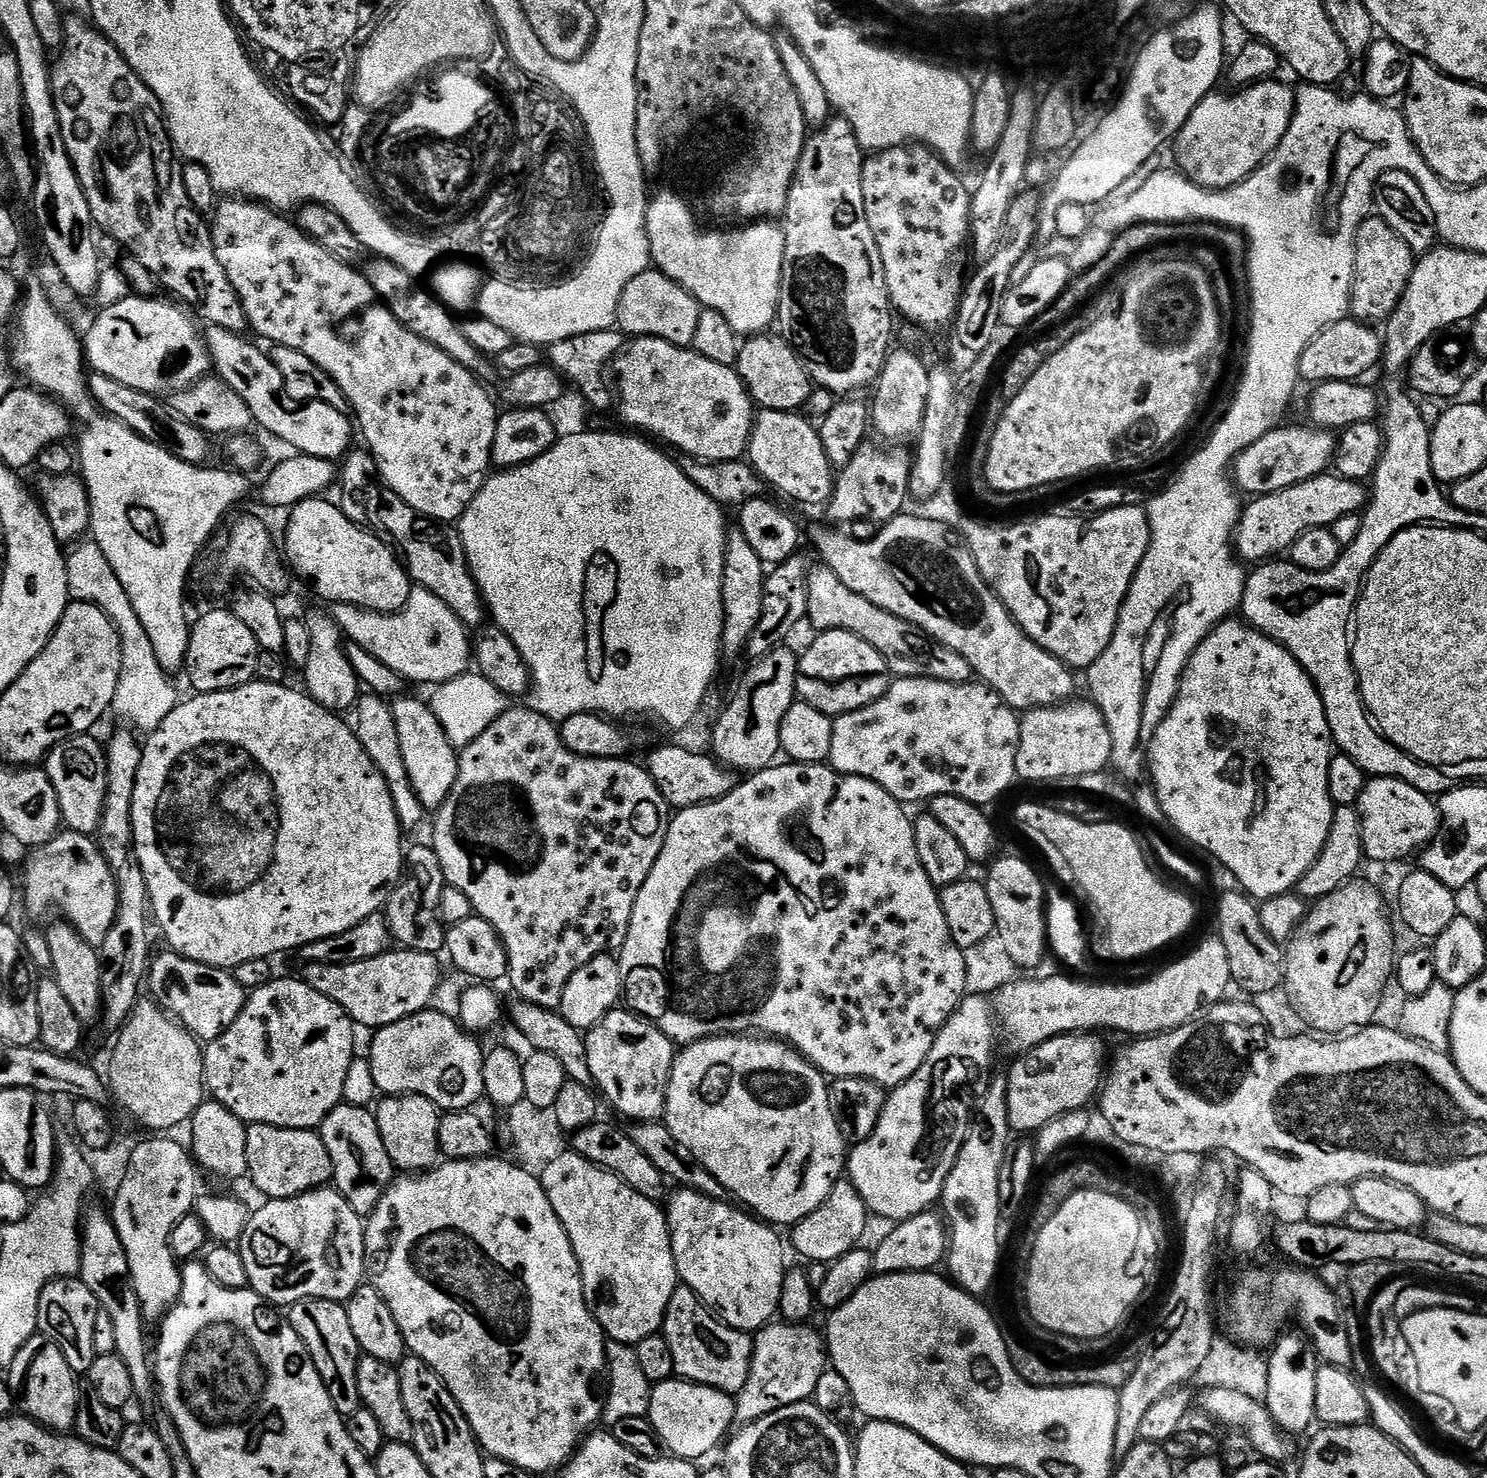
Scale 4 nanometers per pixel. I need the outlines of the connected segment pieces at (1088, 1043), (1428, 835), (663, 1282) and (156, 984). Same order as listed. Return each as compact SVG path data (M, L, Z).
M1069 1034L1050 1038L1036 1048L1017 1055L1012 1064L1012 1069L1006 1073L1008 1081L1008 1127L1013 1133L1031 1132L1036 1134L1040 1129L1054 1122L1062 1115L1071 1111L1087 1109L1091 1100L1097 1099L1102 1088L1102 1081L1106 1076L1106 1056L1104 1060L1104 1044L1096 1034Z
M1371 777L1360 795L1358 811L1364 855L1374 862L1407 861L1427 848L1428 843L1440 830L1437 801L1429 793L1418 790L1398 778Z
M565 1150L555 1162L550 1162L538 1179L546 1190L546 1198L550 1198L550 1206L554 1206L554 1214L558 1214L570 1238L580 1263L584 1297L604 1329L605 1337L609 1341L635 1346L642 1342L642 1338L657 1335L663 1329L664 1317L668 1315L672 1295L678 1286L665 1209L657 1201L642 1198L642 1194L638 1194L638 1190L630 1187L622 1177L599 1168L571 1150Z
M164 950L158 956L151 961L146 977L147 991L148 988L152 991L149 992L151 999L179 1020L197 1040L217 1040L244 1008L246 990L231 971L185 960L171 950Z

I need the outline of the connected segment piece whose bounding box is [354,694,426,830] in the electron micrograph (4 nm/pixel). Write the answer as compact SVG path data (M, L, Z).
M364 694L356 701L355 712L354 731L356 737L358 742L362 742L366 754L370 754L374 766L378 766L382 778L386 778L386 782L390 786L390 794L394 798L394 806L401 829L408 830L408 828L418 827L423 822L424 816L426 817L426 809L418 800L418 794L414 794L414 786L410 786L410 774L406 774L406 762L402 759L402 750L398 746L398 726L394 726L391 703L383 696Z

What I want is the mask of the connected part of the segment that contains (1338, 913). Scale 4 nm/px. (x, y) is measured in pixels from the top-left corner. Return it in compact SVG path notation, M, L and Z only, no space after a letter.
M1353 878L1334 894L1326 894L1307 909L1305 918L1286 945L1283 987L1288 988L1292 1008L1316 1034L1348 1034L1369 1027L1382 1002L1386 984L1394 976L1398 959L1394 920L1388 917L1389 905L1382 893L1363 878Z

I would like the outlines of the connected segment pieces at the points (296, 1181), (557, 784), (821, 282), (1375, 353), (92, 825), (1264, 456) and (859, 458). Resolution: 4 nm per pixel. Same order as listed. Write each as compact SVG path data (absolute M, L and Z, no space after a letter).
M253 1124L246 1134L247 1175L268 1200L285 1200L325 1187L332 1179L330 1154L319 1131Z
M521 706L521 708L509 707L494 723L486 726L486 730L482 730L482 734L478 734L478 738L474 738L474 742L470 742L459 753L460 765L458 766L458 778L454 782L454 790L450 790L450 794L446 798L444 805L440 807L440 811L435 813L434 820L436 825L432 828L432 839L430 845L438 856L438 862L441 863L441 870L444 871L444 879L451 887L462 890L462 894L466 894L466 898L470 898L472 910L475 915L481 916L486 922L490 922L490 926L494 926L494 930L502 938L504 949L508 955L508 975L507 983L512 983L512 988L517 993L519 999L526 1000L531 1004L537 1004L543 1008L559 1009L562 1002L562 994L566 990L566 982L570 982L570 978L574 974L574 970L578 970L578 966L586 966L586 962L590 962L590 958L598 958L599 956L611 953L613 950L619 950L624 946L624 939L630 930L630 918L634 910L634 902L638 902L638 894L642 890L642 886L646 882L646 878L650 878L650 870L654 870L654 862L658 862L658 854L662 854L662 846L666 842L666 834L670 823L670 809L666 798L662 798L662 794L658 790L658 786L653 782L652 775L648 772L647 767L631 764L630 759L604 759L602 757L582 757L576 753L572 753L564 744L560 737L560 728L553 721L548 720L542 714L538 714L532 708Z
M833 118L824 127L815 129L804 143L782 217L784 261L778 328L806 366L813 385L835 394L856 394L867 384L868 387L875 385L894 344L894 309L888 298L882 254L878 254L874 230L870 230L870 222L866 222L866 202L862 194L865 159L866 153L848 120Z
M1345 318L1326 326L1313 338L1310 346L1302 350L1300 359L1301 381L1315 386L1325 380L1359 381L1372 367L1381 363L1384 354L1384 342L1381 333L1371 324L1355 318Z
M95 735L69 736L56 745L46 757L46 771L54 790L58 794L58 806L63 827L69 832L81 832L83 836L99 833L100 823L104 817L106 786L108 785L108 758L103 743L95 740Z
M1277 426L1267 432L1258 442L1254 442L1236 457L1234 465L1234 483L1241 493L1249 492L1249 497L1265 496L1278 490L1286 490L1298 482L1306 482L1315 476L1323 476L1329 471L1336 454L1337 437L1331 431L1315 426L1308 428L1284 428Z
M866 442L854 458L835 477L832 499L826 506L831 523L844 526L846 522L868 520L884 525L905 511L911 491L911 461L902 454L879 452Z

